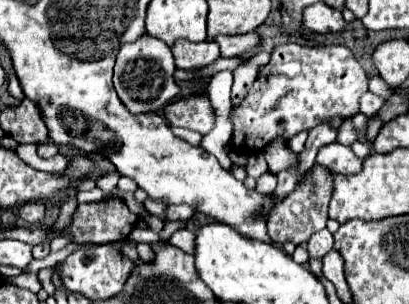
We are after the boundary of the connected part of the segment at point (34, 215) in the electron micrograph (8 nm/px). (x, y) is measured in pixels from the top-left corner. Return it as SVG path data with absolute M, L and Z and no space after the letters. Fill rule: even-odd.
M25 202L21 208L19 208L19 218L25 220L27 224L37 224L39 220L43 220L43 212L45 212L45 206L43 202Z

